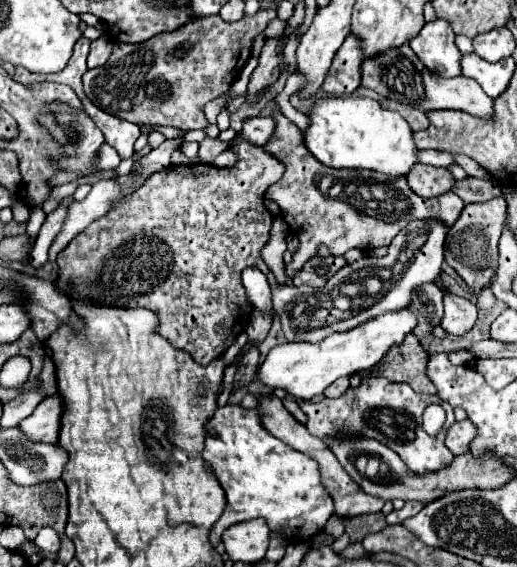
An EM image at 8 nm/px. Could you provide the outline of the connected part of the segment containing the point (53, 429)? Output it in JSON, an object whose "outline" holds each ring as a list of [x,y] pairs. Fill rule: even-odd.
{"outline":[[[49,396],[39,402],[35,412],[19,422],[19,430],[31,440],[31,442],[45,442],[45,444],[57,444],[59,436],[59,418],[63,412],[61,398]]]}

